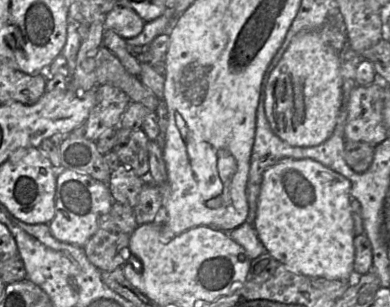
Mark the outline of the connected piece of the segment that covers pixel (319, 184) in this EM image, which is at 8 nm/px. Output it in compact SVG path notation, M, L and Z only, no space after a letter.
M285 158L263 174L253 227L280 264L309 278L349 280L354 272L351 182L312 159Z

